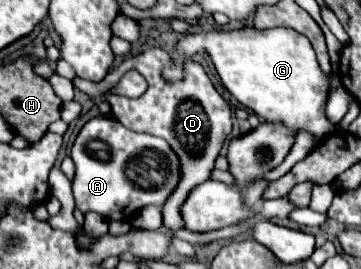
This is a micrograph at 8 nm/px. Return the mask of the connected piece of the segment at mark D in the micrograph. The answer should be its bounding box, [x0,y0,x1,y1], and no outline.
[73,48,233,232]

